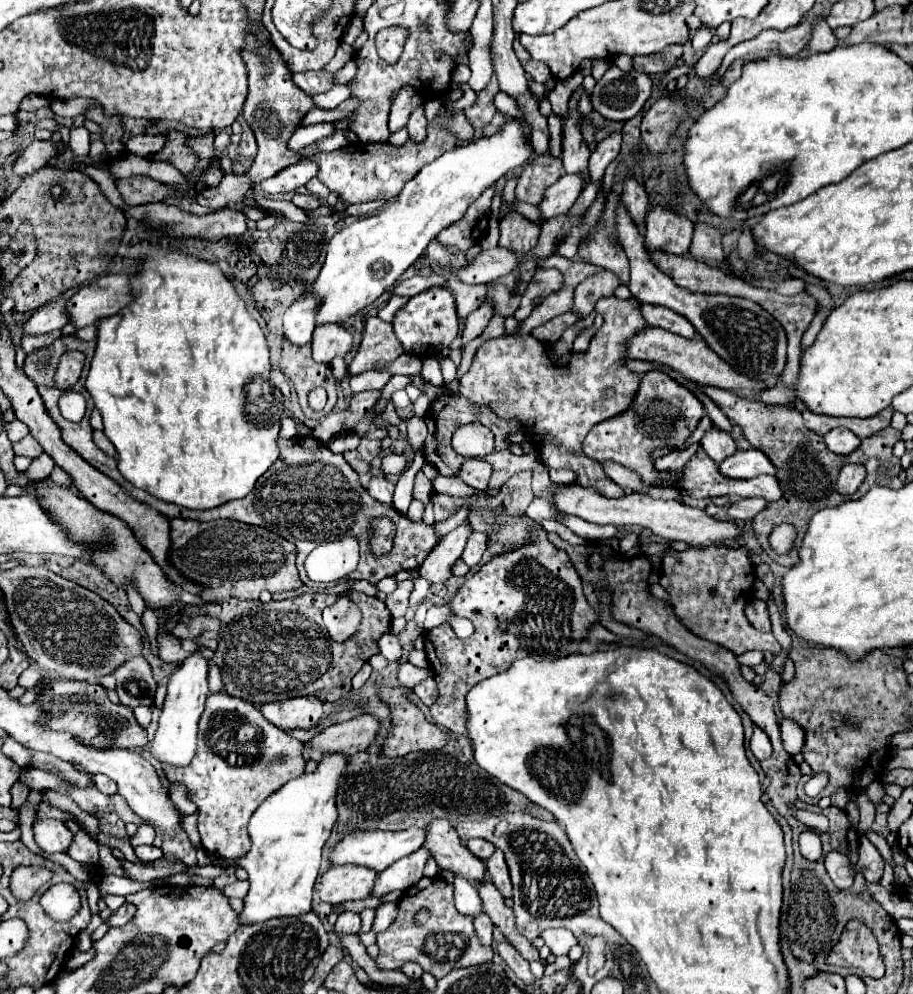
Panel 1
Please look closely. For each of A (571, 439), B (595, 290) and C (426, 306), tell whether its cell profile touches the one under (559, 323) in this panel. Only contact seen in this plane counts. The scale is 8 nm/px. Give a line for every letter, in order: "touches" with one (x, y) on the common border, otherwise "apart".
A: touches (540, 340)
B: touches (577, 313)
C: apart

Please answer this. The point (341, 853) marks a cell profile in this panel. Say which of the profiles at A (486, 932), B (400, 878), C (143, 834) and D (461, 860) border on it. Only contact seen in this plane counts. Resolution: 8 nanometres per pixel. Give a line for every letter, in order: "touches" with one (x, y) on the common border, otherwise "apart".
A: apart
B: touches (400, 858)
C: apart
D: touches (423, 837)

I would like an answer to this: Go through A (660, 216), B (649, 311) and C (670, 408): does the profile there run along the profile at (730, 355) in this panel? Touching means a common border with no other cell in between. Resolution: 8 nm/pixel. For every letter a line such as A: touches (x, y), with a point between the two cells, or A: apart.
A: touches (644, 244)
B: touches (674, 312)
C: apart

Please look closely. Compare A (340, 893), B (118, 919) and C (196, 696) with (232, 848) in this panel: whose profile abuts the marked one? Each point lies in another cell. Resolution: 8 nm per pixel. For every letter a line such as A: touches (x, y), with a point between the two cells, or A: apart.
A: apart
B: apart
C: touches (197, 740)

